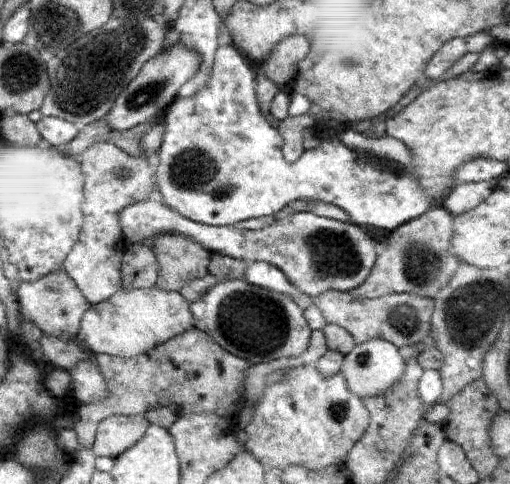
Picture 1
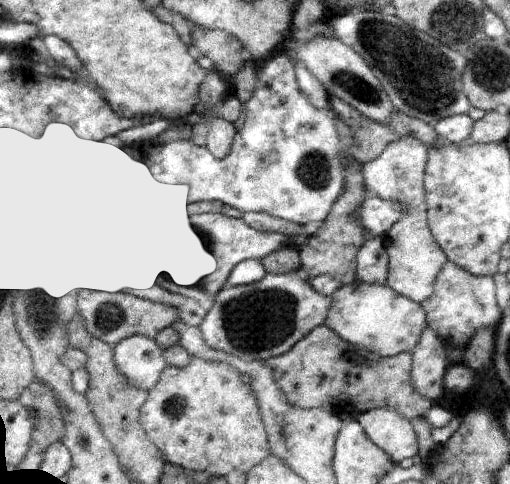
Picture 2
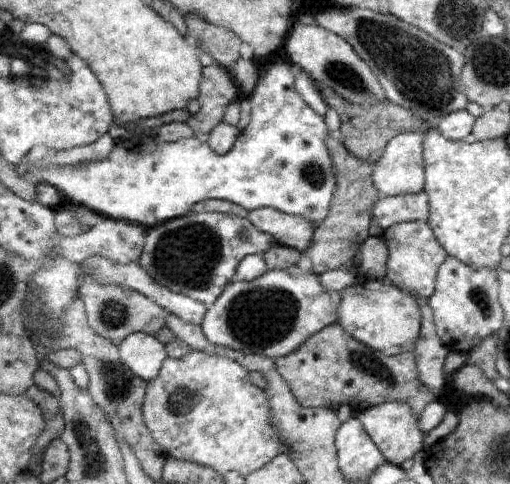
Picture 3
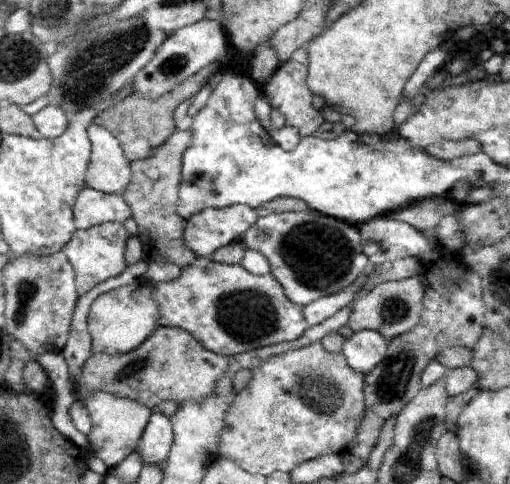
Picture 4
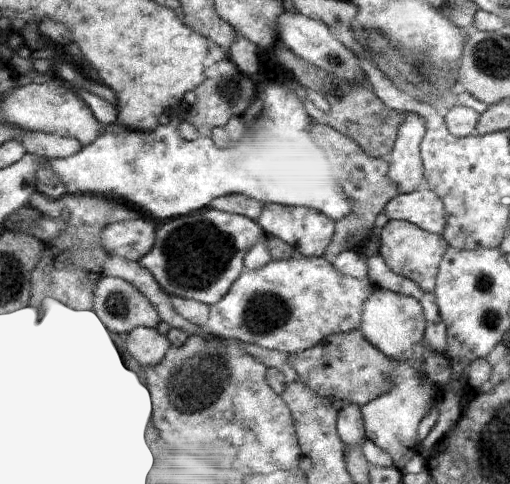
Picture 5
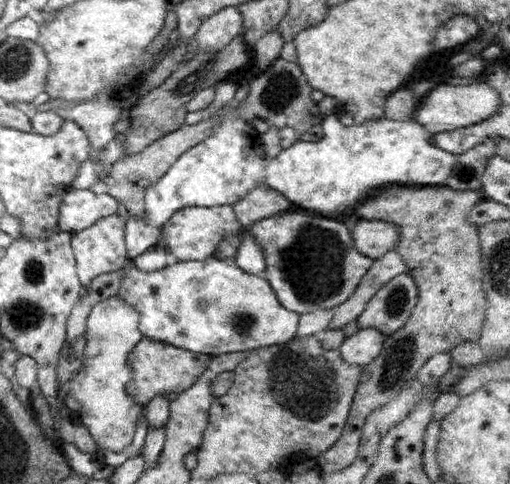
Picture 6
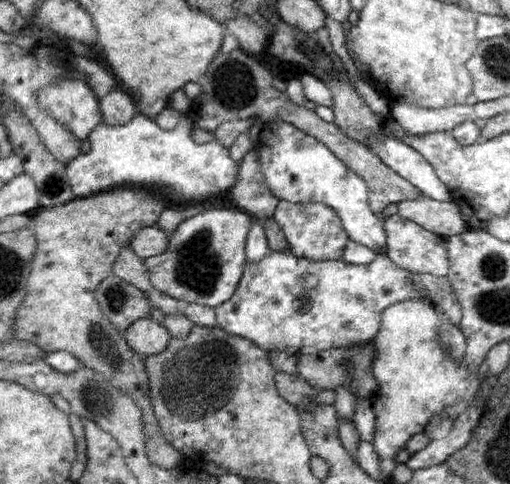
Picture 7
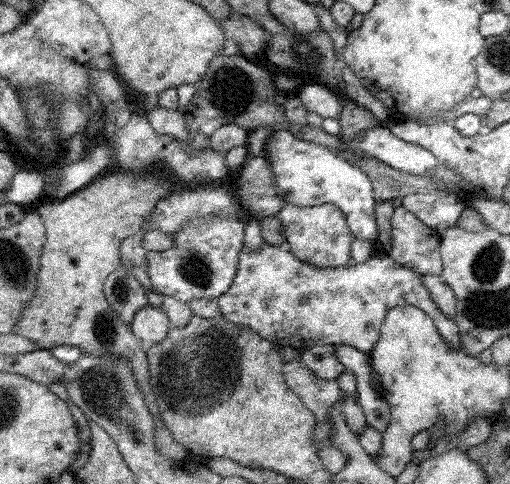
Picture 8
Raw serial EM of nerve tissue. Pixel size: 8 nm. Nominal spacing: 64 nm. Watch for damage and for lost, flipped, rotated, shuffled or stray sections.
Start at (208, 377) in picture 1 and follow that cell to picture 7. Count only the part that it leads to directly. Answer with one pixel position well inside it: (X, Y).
(330, 370)

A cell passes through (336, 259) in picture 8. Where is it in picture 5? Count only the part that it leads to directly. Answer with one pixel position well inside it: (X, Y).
(310, 232)

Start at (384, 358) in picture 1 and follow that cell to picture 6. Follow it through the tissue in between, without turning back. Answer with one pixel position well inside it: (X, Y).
(361, 346)

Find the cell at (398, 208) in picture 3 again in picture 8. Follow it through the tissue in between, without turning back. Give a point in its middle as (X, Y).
(440, 211)

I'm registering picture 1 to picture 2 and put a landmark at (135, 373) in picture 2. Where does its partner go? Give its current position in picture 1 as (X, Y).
(374, 373)

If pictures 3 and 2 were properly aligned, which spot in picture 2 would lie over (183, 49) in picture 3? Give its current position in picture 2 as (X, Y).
(183, 49)

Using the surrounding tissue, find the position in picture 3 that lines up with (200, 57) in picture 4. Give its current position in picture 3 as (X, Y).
(309, 57)

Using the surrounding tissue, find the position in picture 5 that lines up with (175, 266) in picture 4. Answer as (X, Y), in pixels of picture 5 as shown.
(334, 266)

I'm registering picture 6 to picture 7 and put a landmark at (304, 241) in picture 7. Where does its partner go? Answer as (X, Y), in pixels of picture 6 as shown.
(198, 244)

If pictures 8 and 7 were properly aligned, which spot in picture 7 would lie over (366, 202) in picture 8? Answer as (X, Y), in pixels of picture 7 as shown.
(365, 201)

